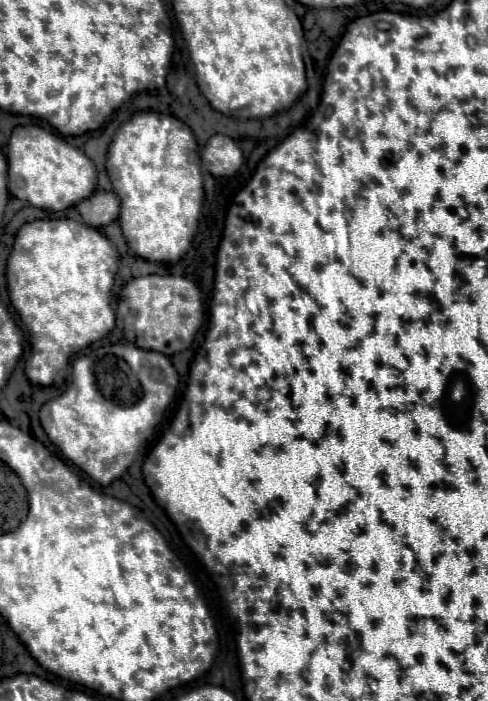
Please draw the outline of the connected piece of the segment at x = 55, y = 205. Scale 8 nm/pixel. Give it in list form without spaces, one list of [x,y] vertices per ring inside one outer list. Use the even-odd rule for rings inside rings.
[[[37,125],[15,127],[7,145],[7,163],[9,163],[9,193],[21,201],[29,201],[39,209],[63,211],[85,197],[95,189],[95,165],[93,161],[77,147],[69,145],[63,137],[49,133]]]

